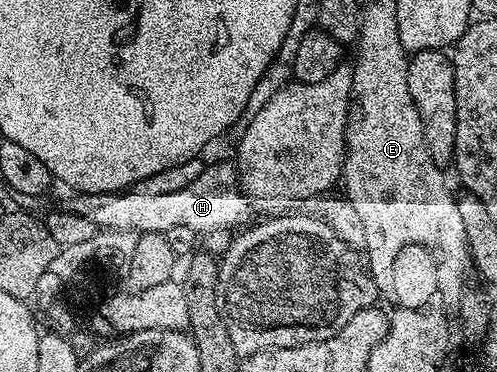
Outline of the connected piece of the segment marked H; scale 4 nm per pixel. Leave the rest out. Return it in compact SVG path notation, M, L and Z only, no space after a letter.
M208 163L203 173L193 178L193 182L185 186L185 190L173 190L170 194L145 194L142 190L124 190L101 194L84 192L72 197L72 200L65 204L66 211L81 214L81 218L93 222L96 229L136 234L165 234L176 226L186 226L197 234L219 232L222 228L231 228L234 224L241 223L250 214L252 204L240 185L239 173L234 163Z

